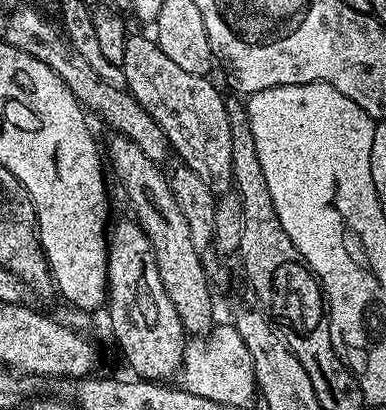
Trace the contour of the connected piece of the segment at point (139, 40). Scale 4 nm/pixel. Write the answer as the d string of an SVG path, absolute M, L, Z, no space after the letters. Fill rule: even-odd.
M130 34L125 41L123 49L123 61L120 64L121 70L126 75L126 88L151 113L155 125L163 129L170 148L175 152L182 164L191 169L191 173L203 180L203 185L211 189L214 197L226 195L234 186L233 166L231 165L231 125L225 108L226 96L217 92L217 87L212 83L212 78L202 77L195 73L186 73L175 61L170 61L167 53L159 49L156 38L145 35Z

